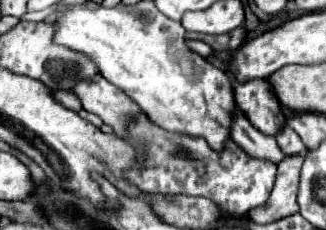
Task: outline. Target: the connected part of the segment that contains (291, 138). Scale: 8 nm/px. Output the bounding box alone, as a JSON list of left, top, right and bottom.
[276,127,306,155]

